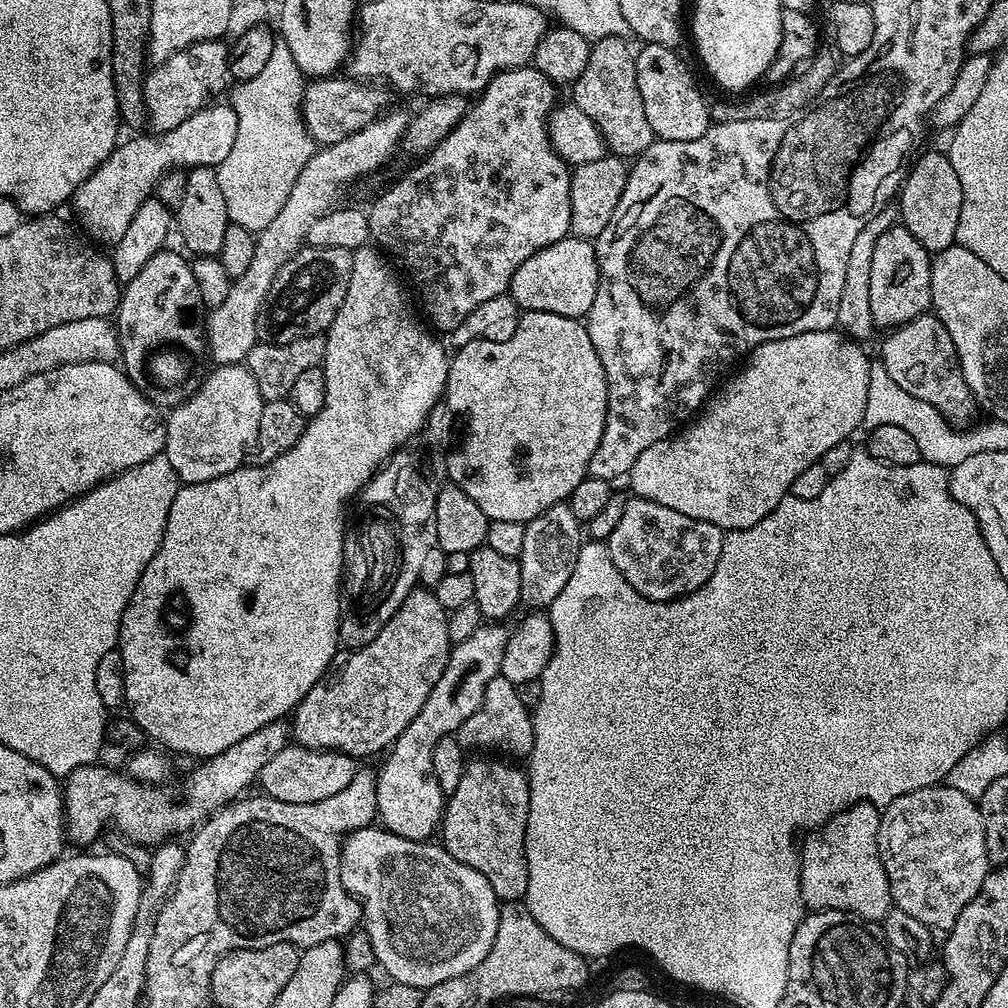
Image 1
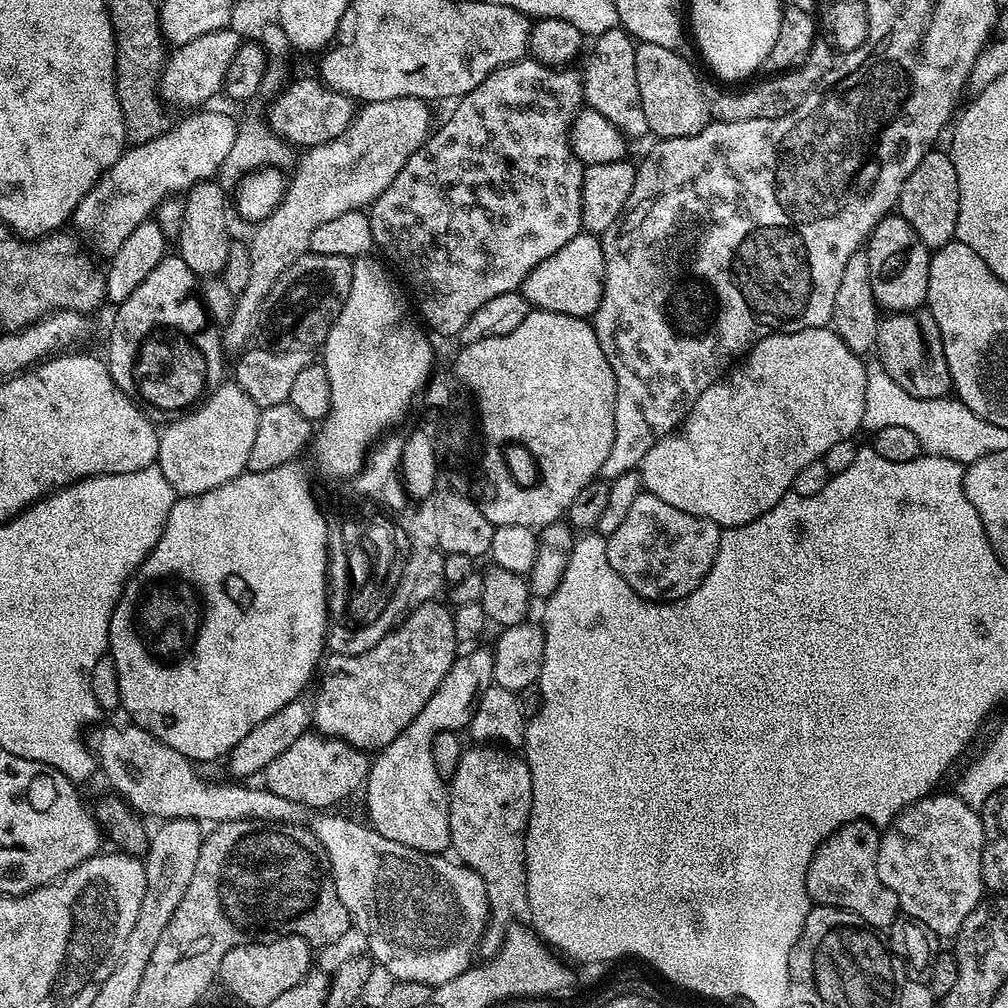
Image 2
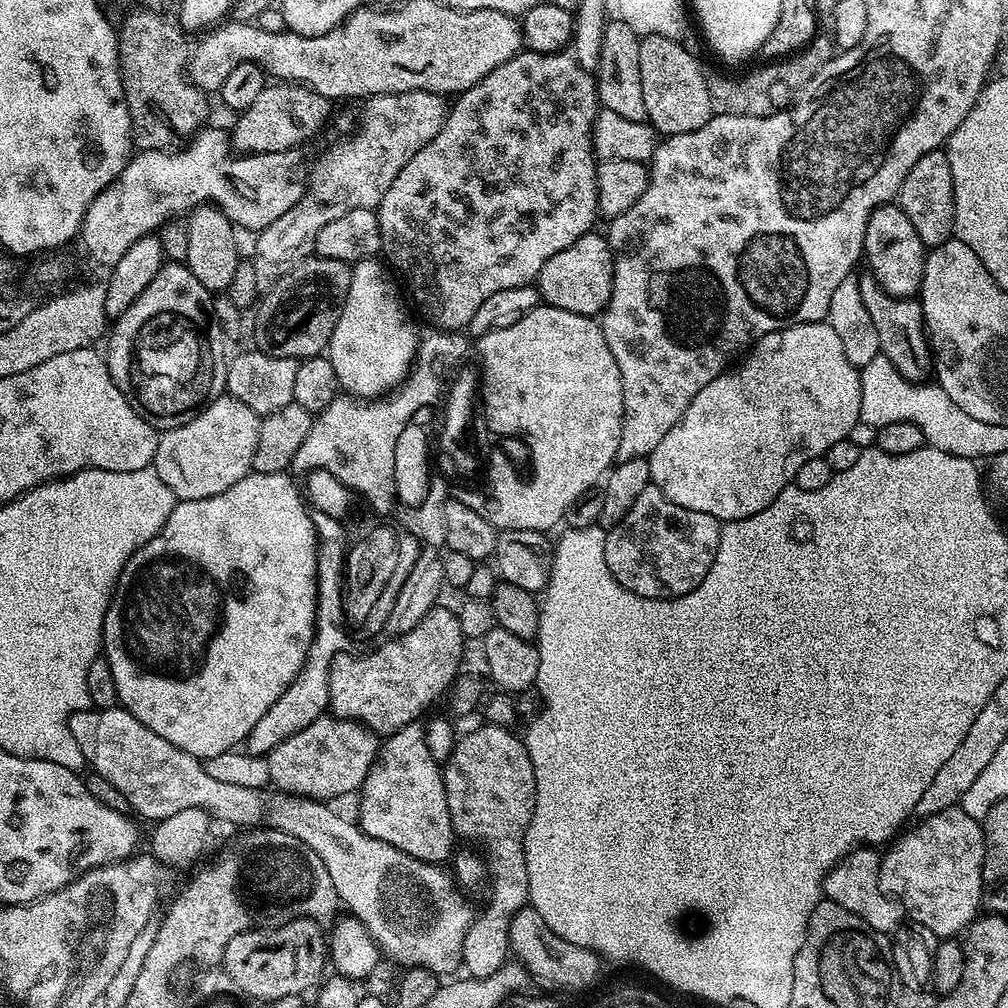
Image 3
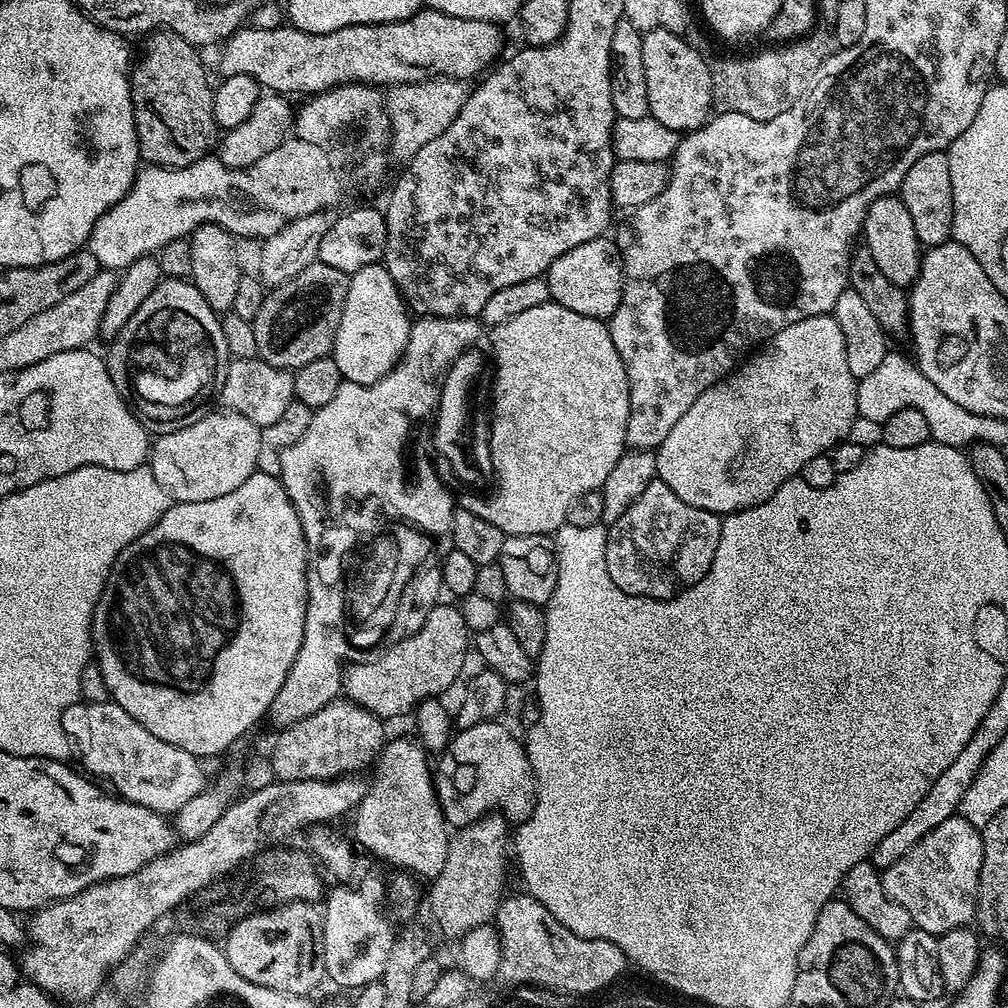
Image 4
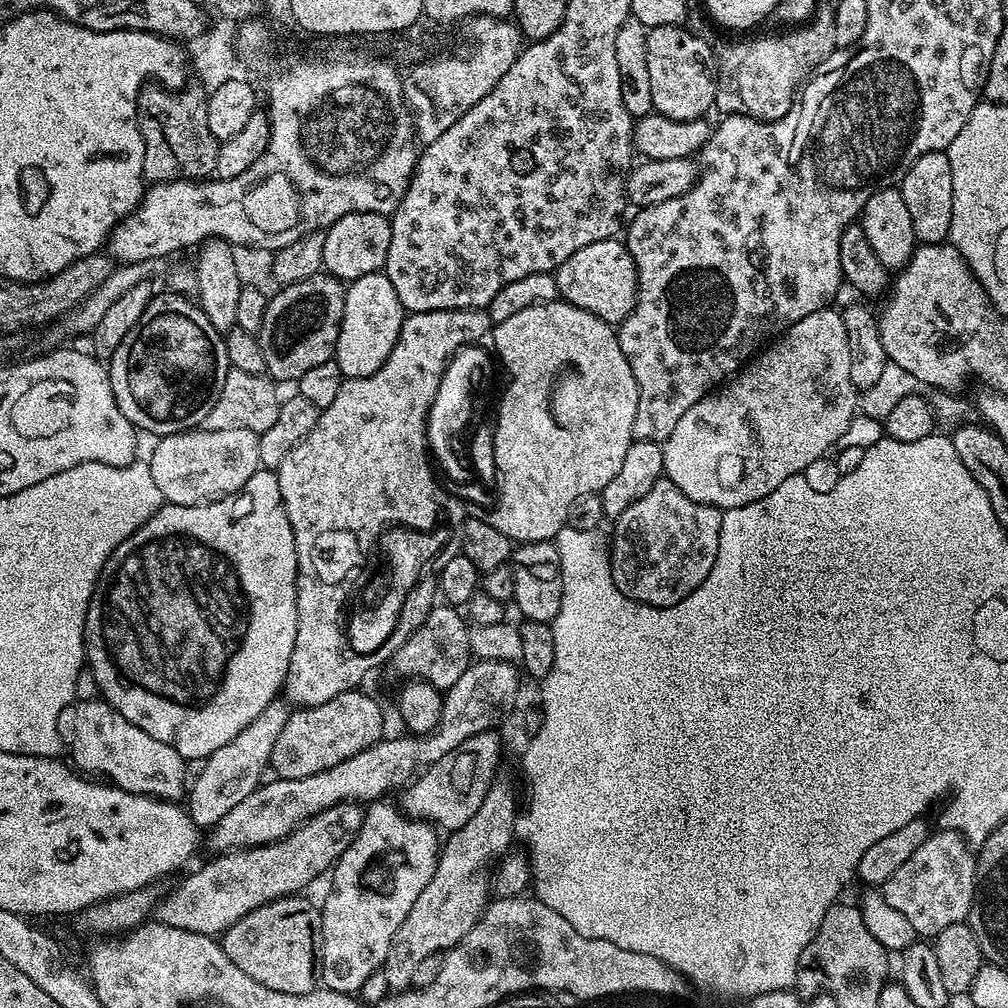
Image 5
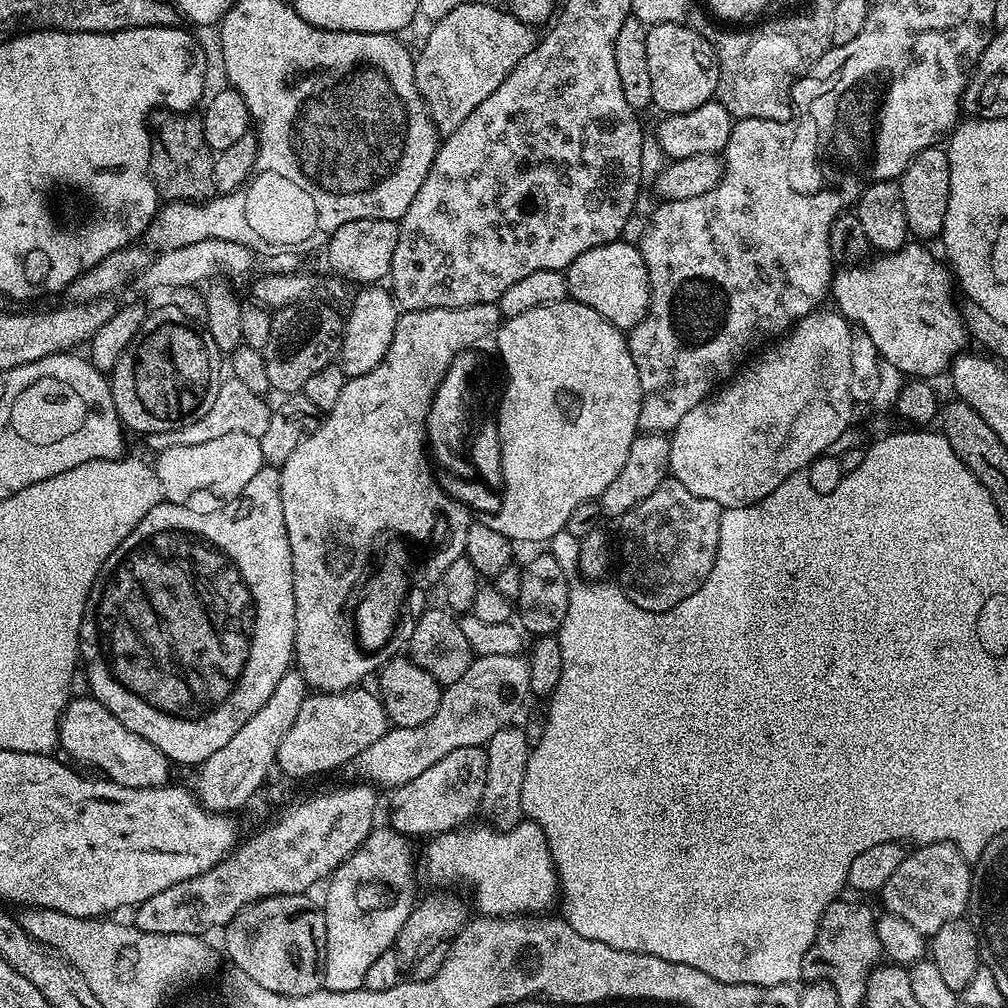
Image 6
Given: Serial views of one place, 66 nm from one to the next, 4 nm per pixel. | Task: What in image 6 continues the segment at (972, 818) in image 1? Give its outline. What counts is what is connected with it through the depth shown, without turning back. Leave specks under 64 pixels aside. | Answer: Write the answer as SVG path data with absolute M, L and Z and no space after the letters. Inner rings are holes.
M934 842L913 847L886 882L882 893L888 907L885 909L902 918L902 922L910 922L925 938L931 938L946 923L961 919L968 912L973 871L973 865L954 844Z

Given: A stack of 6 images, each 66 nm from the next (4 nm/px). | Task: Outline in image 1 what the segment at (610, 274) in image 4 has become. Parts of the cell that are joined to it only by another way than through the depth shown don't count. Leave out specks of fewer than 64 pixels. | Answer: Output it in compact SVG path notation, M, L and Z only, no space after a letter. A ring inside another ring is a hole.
M569 234L530 254L530 258L526 258L526 262L514 270L508 292L512 301L524 312L549 312L584 318L590 306L594 306L594 294L598 294L599 281L595 243Z

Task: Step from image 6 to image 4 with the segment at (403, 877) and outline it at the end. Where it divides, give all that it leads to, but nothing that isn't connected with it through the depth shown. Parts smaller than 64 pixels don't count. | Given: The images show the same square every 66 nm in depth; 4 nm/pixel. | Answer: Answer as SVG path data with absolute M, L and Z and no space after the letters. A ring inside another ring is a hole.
M389 739L374 761L375 768L376 773L373 774L372 780L370 779L366 794L354 810L357 840L355 843L357 845L360 843L370 855L377 856L378 859L385 860L388 864L393 864L396 870L403 870L416 878L425 876L425 881L428 882L435 880L436 875L442 870L442 865L446 862L450 825L444 819L436 797L434 772L430 767L429 753L425 752L415 739ZM336 887L340 888L333 892L331 889L322 904L324 975L340 988L359 990L368 984L377 983L382 970L386 970L386 958L390 958L394 931L387 914L380 909L378 889Z

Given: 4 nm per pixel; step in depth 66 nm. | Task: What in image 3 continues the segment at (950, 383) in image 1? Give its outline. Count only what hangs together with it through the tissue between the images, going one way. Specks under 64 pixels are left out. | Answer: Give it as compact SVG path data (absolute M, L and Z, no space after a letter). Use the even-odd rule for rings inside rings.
M867 270L859 273L862 302L874 322L874 330L878 330L880 351L894 366L898 366L898 374L907 380L924 382L933 375L932 345L928 343L928 327L924 324L924 311L919 299L892 296Z

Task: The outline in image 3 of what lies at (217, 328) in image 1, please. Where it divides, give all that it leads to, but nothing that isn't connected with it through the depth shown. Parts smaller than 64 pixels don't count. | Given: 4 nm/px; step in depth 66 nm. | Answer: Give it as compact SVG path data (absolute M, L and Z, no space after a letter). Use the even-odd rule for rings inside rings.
M395 92L394 94L369 96L363 101L364 113L360 116L360 125L357 126L356 133L353 136L346 137L345 140L338 141L333 148L328 148L321 154L320 161L313 166L312 172L310 168L310 175L306 180L306 191L303 198L293 208L286 210L286 214L282 214L275 222L270 222L270 226L266 226L260 231L257 250L254 251L250 262L258 274L258 286L262 290L274 287L283 276L290 274L290 270L294 270L294 266L298 266L308 256L313 255L318 233L321 232L322 226L326 226L326 222L334 222L334 218L339 218L341 214L347 214L349 210L358 210L359 208L379 209L386 190L390 190L390 182L394 182L394 178L398 178L398 170L402 170L402 166L406 166L406 162L410 162L410 158L414 158L414 154L418 154L418 150L422 150L422 146L426 146L426 142L430 142L430 138L434 138L434 134L438 134L438 130L442 130L444 119L448 117L449 109L449 105L447 103L444 104L444 100L445 97L438 92Z

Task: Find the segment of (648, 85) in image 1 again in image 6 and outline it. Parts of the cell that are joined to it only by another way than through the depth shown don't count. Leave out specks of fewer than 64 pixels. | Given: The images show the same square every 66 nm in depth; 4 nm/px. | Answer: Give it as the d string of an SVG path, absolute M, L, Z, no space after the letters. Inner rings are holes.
M687 23L651 25L646 34L646 62L650 62L650 83L654 89L652 103L661 108L661 113L698 110L716 95L720 73L716 51Z

